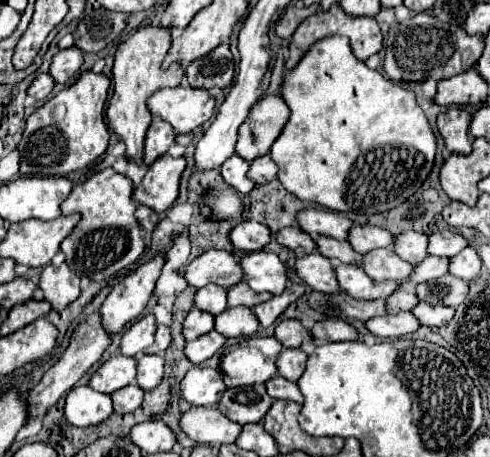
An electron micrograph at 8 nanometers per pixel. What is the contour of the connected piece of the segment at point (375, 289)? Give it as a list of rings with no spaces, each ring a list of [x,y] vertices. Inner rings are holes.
[[[340,263],[338,267],[334,267],[334,273],[342,291],[352,295],[354,299],[386,299],[386,295],[392,295],[396,291],[394,281],[374,281],[354,265]]]

